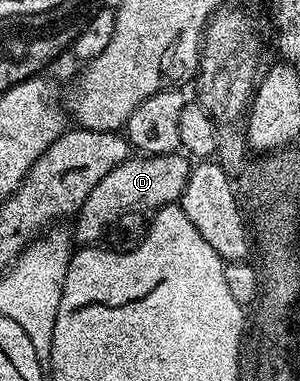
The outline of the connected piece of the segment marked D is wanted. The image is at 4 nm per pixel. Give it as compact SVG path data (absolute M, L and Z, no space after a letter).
M180 152L130 156L125 162L118 164L118 168L106 172L106 176L98 180L98 184L94 184L94 192L86 196L86 200L76 211L75 241L77 238L80 244L99 243L101 241L99 238L119 220L120 214L128 214L131 210L155 212L161 206L179 203L182 192L186 188L189 169L189 159Z

